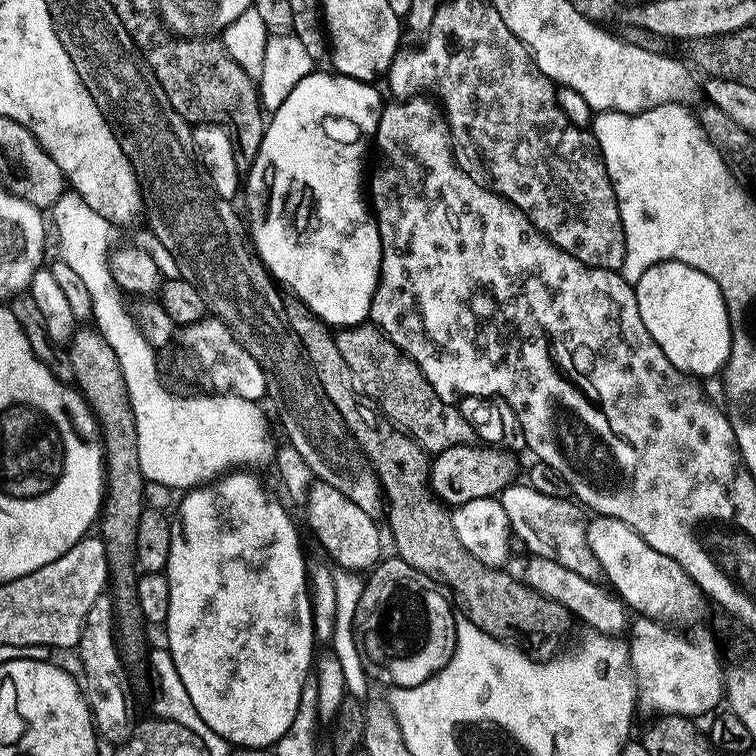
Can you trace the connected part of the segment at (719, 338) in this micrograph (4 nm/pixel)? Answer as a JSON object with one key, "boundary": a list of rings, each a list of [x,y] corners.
{"boundary":[[[663,260],[650,266],[634,287],[638,314],[642,314],[646,330],[677,370],[693,377],[712,376],[727,365],[733,355],[734,337],[728,321],[728,301],[714,278],[686,266],[683,260]]]}

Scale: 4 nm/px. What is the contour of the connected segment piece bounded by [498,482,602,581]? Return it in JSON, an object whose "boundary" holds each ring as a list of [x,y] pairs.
{"boundary":[[[514,482],[509,488],[503,488],[498,499],[511,531],[520,536],[528,532],[527,551],[531,555],[550,558],[566,566],[566,570],[582,574],[582,578],[587,580],[601,579],[600,563],[588,546],[587,529],[583,518],[580,518],[581,509],[571,499],[546,498],[546,494],[538,494],[538,490],[534,490],[526,482]]]}

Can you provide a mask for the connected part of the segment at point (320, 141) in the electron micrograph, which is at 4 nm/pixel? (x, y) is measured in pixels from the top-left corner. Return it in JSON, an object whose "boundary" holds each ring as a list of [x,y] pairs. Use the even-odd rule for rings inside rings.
{"boundary":[[[314,70],[309,76],[302,78],[302,82],[298,82],[298,86],[290,90],[286,102],[282,102],[282,106],[278,106],[278,110],[271,113],[264,136],[260,139],[260,149],[243,181],[242,200],[244,196],[244,208],[248,211],[246,232],[250,237],[251,247],[259,262],[267,268],[268,275],[277,285],[285,284],[297,296],[293,297],[317,320],[339,330],[355,328],[357,324],[365,323],[369,319],[372,295],[376,289],[376,280],[380,277],[380,226],[376,223],[376,217],[372,215],[369,205],[360,201],[360,175],[364,172],[364,151],[370,148],[370,138],[376,135],[376,122],[380,119],[382,99],[380,100],[379,94],[372,89],[371,83],[328,72]]]}

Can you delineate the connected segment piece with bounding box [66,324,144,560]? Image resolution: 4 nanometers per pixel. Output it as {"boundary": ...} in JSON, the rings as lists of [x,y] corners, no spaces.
{"boundary":[[[82,324],[74,330],[68,350],[66,360],[71,377],[87,399],[101,429],[107,478],[98,530],[107,546],[107,556],[113,560],[120,552],[124,552],[124,548],[128,548],[128,540],[132,540],[133,546],[137,546],[138,520],[144,509],[144,479],[138,466],[136,423],[125,386],[125,376],[121,372],[117,355],[105,338],[91,325]]]}

